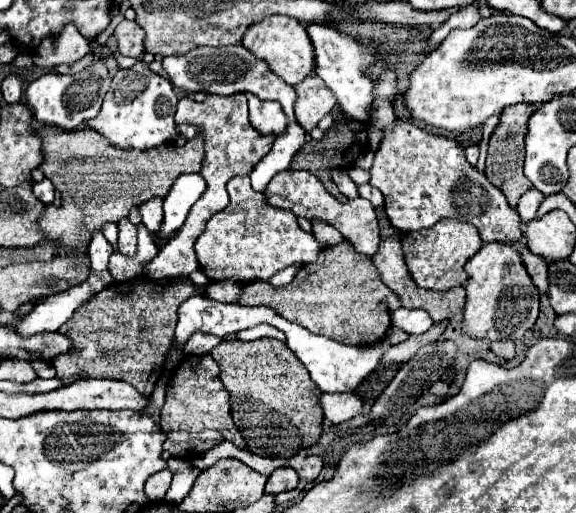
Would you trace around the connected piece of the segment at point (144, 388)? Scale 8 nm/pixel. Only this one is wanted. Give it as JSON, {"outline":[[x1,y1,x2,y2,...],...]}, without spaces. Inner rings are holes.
{"outline":[[139,275,133,281,109,285,83,303,73,317,59,327,59,333,69,337,73,345,67,353,51,361,57,371,55,377,63,383,73,383,81,377,121,379,133,385,143,397,149,397,173,343,177,307,197,293,201,293,201,287,189,277,155,281]]}

